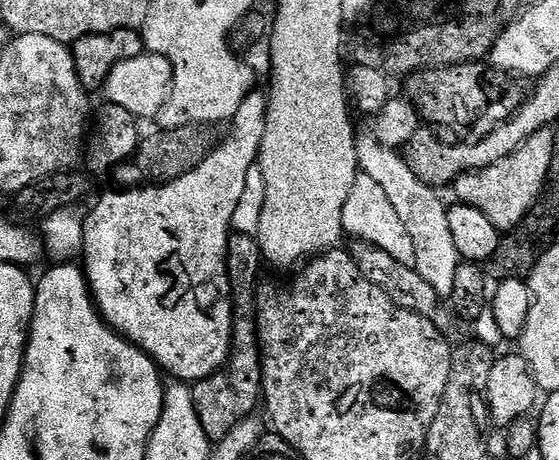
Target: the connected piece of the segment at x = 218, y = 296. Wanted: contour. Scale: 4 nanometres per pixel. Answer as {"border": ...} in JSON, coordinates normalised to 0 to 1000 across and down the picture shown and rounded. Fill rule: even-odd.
{"border":[[[453,193],[433,220],[426,246],[411,263],[415,287],[399,296],[397,307],[388,309],[385,324],[340,376],[318,385],[302,398],[284,402],[250,402],[245,415],[193,415],[165,450],[165,461],[156,461],[150,478],[150,543],[147,548],[147,587],[157,602],[157,626],[165,633],[165,648],[172,652],[172,672],[186,691],[200,717],[222,730],[242,754],[252,754],[268,774],[281,798],[295,817],[309,815],[315,828],[327,828],[338,837],[349,837],[360,824],[374,824],[388,813],[406,791],[408,774],[415,759],[415,630],[411,628],[411,602],[404,585],[404,550],[408,548],[408,513],[415,502],[415,474],[419,454],[426,450],[426,437],[433,433],[433,417],[440,411],[440,376],[460,361],[465,341],[469,298],[476,289],[476,254],[479,252],[479,211],[470,196]]]}

